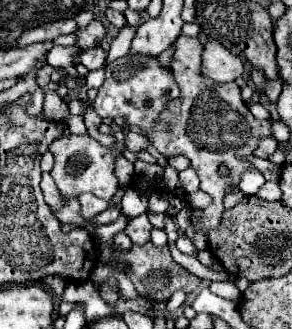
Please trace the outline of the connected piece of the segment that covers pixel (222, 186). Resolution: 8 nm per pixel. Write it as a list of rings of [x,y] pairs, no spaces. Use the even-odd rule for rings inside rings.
[[[181,34],[175,44],[177,44],[177,50],[175,50],[169,66],[175,74],[175,80],[179,82],[181,98],[179,98],[179,102],[171,104],[171,110],[175,110],[175,114],[171,116],[167,112],[167,124],[173,130],[169,130],[169,132],[157,130],[155,134],[151,134],[149,140],[163,156],[181,154],[181,156],[189,158],[193,170],[197,172],[197,176],[201,180],[201,190],[213,196],[213,204],[203,210],[203,228],[195,228],[195,238],[193,238],[193,244],[199,250],[207,250],[205,230],[209,226],[219,224],[219,218],[223,214],[225,194],[239,186],[239,180],[247,170],[255,170],[255,166],[247,160],[247,156],[255,154],[261,138],[273,136],[273,130],[271,130],[273,120],[271,118],[267,118],[267,120],[255,118],[249,112],[247,104],[243,102],[241,88],[235,82],[219,84],[201,72],[203,46],[199,44],[197,38],[187,38]],[[221,164],[231,166],[231,178],[219,178],[217,170]]]

